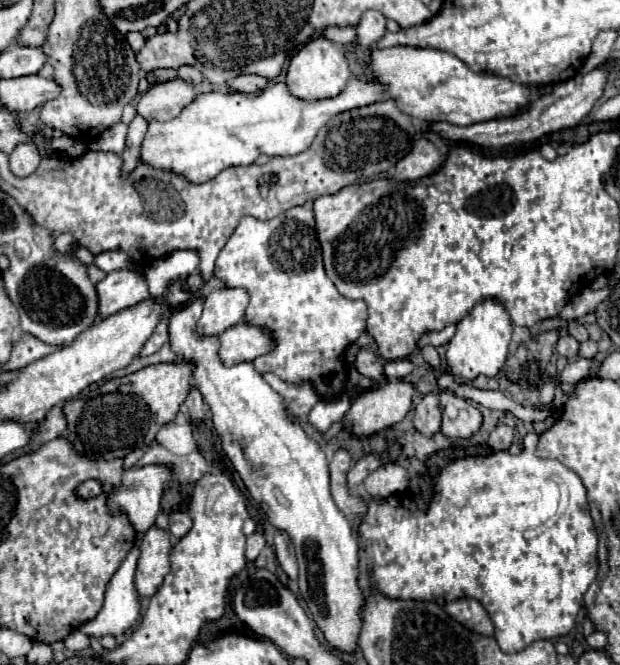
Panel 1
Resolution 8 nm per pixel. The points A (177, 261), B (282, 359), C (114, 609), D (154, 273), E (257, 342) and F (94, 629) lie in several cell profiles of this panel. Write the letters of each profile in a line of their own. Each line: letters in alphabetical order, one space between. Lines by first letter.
A D
B
C F
E

